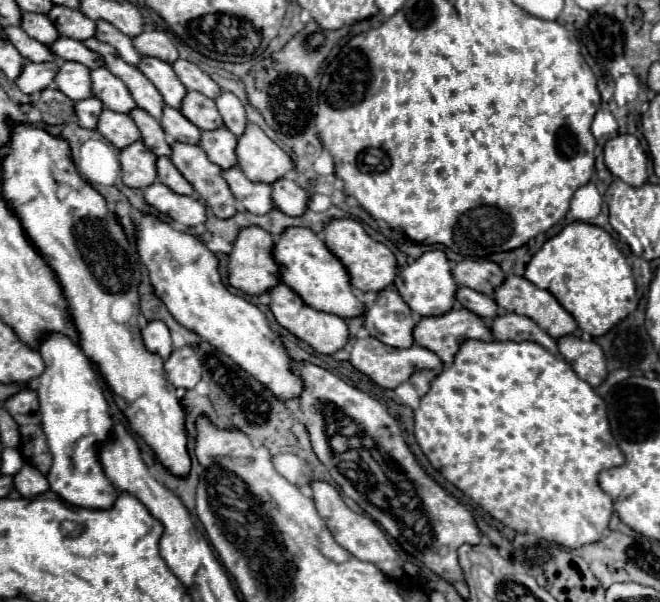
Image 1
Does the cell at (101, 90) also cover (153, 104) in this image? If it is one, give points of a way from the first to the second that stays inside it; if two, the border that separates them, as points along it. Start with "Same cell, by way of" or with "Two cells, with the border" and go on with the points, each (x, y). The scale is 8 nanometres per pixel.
Two cells, with the border (104, 66), (125, 83), (135, 103), (137, 103), (137, 107)

